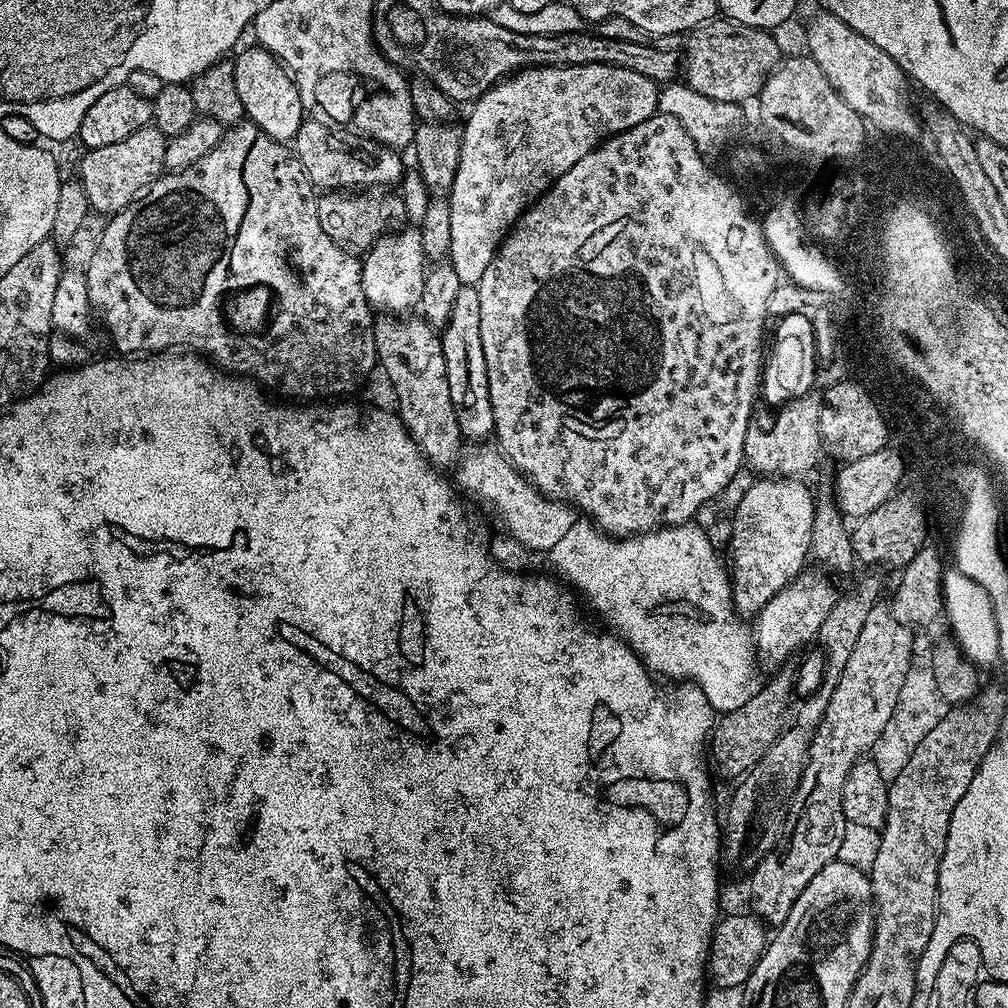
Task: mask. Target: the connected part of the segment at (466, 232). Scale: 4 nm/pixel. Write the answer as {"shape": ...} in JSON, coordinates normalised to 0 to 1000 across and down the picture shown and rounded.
{"shape":[[[561,63],[560,66],[521,66],[515,73],[508,73],[496,79],[476,98],[472,99],[468,107],[472,108],[465,113],[464,123],[459,124],[457,157],[454,161],[452,176],[446,188],[446,242],[443,257],[450,264],[450,272],[454,272],[457,283],[475,283],[478,272],[482,272],[482,264],[486,264],[486,260],[491,256],[500,235],[508,229],[512,219],[516,217],[521,207],[533,196],[539,194],[559,171],[565,169],[565,165],[569,165],[569,161],[576,159],[592,143],[602,139],[604,135],[611,135],[615,131],[625,129],[637,121],[641,121],[646,115],[652,114],[655,95],[656,88],[653,86],[652,80],[638,75],[630,68],[621,68],[617,65],[603,63]]]}

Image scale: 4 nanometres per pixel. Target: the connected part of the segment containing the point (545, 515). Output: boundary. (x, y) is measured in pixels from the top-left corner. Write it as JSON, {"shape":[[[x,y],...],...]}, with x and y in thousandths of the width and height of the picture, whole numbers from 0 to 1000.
{"shape":[[[487,443],[476,444],[465,452],[463,449],[455,457],[454,465],[456,464],[456,472],[460,475],[461,486],[470,495],[477,496],[518,543],[543,550],[561,532],[562,526],[571,520],[572,505],[563,498],[547,495],[539,488],[532,487],[495,443]]]}

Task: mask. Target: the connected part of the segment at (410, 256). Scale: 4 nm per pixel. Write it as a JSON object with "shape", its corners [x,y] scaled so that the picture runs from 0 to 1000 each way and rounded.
{"shape":[[[405,224],[400,228],[381,232],[364,247],[365,255],[359,258],[359,281],[366,303],[378,302],[389,312],[405,312],[409,305],[421,296],[423,255],[416,229]]]}

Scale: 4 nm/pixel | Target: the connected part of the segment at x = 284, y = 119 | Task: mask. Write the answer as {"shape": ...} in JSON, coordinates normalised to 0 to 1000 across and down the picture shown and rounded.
{"shape":[[[249,46],[231,63],[232,85],[239,98],[241,114],[258,126],[268,137],[279,141],[290,141],[304,110],[298,103],[297,91],[289,74],[269,52],[257,46]]]}

